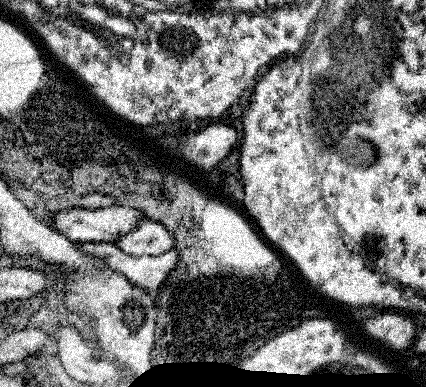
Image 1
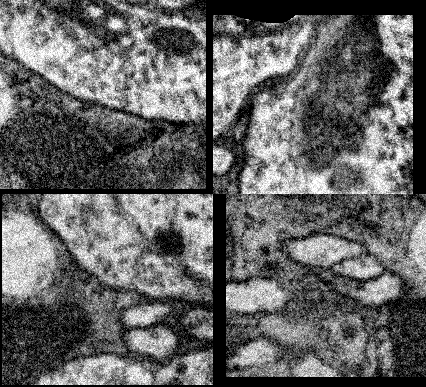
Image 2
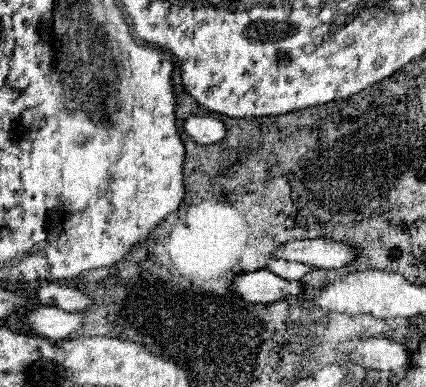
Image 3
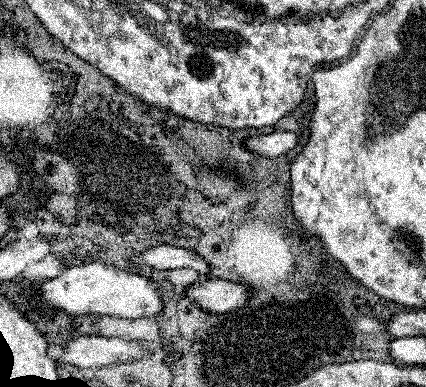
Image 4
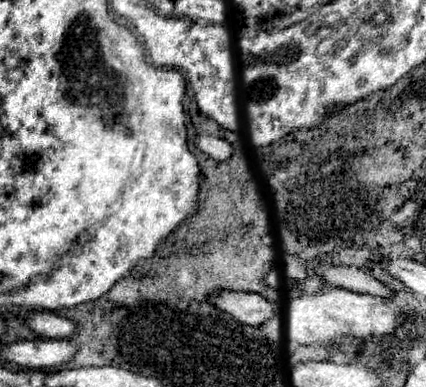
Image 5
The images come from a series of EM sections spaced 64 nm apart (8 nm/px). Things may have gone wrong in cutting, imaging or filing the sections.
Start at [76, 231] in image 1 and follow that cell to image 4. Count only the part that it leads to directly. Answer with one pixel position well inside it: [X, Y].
[166, 258]

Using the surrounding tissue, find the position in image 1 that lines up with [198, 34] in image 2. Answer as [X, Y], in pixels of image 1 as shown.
[203, 31]

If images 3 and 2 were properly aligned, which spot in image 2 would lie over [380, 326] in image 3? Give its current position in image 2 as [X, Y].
[278, 324]

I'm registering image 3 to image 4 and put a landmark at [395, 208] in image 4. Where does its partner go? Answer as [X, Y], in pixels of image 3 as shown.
[74, 182]

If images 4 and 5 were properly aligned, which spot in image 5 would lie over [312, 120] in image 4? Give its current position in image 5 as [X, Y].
[191, 124]

